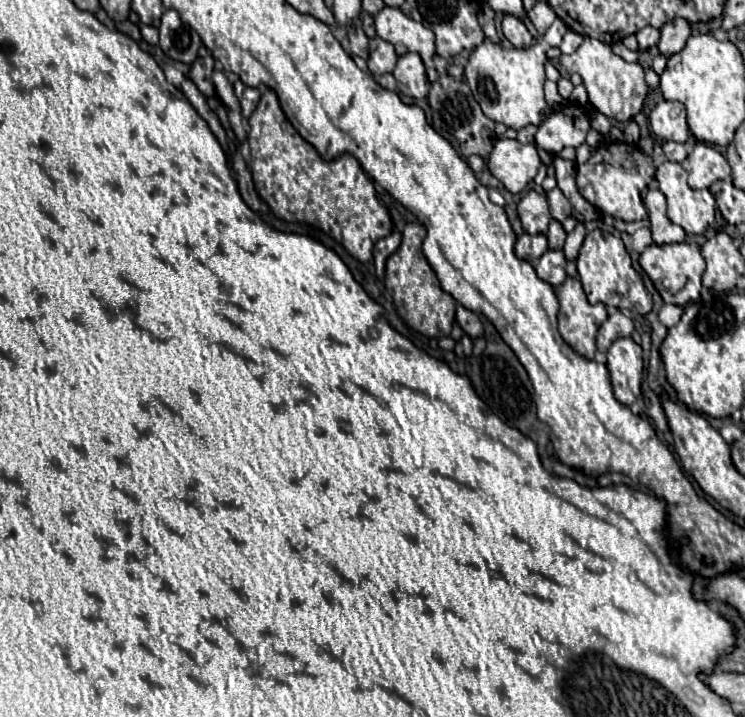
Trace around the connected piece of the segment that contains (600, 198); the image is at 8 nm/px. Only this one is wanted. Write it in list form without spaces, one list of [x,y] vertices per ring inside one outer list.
[[[621,142],[600,145],[585,164],[577,166],[577,188],[579,188],[581,196],[589,204],[593,204],[599,212],[611,214],[611,216],[621,218],[625,222],[647,220],[647,210],[645,210],[643,198],[641,198],[641,190],[645,186],[649,186],[649,174],[653,174],[651,162],[647,160],[647,166],[649,166],[649,172],[647,172],[647,168],[641,166],[641,164],[645,164],[645,156],[643,154],[639,158],[631,156],[627,148],[629,146],[625,146]]]

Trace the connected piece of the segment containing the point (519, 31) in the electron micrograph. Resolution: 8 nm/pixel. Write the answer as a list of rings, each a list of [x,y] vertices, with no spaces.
[[[515,16],[503,18],[503,34],[515,48],[527,48],[533,44],[533,36],[525,28],[525,24],[521,20],[517,20]]]

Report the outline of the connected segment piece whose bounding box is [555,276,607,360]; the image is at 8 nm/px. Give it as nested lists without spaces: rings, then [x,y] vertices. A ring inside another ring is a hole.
[[[571,276],[555,288],[555,294],[561,304],[557,316],[559,334],[577,354],[593,360],[597,352],[595,334],[607,318],[605,306],[601,302],[589,304],[581,288],[581,282]]]

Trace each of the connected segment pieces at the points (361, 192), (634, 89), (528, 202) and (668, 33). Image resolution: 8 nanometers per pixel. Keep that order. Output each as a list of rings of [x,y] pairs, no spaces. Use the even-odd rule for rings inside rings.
[[[267,90],[249,118],[247,142],[251,149],[251,170],[257,194],[269,204],[275,216],[289,222],[305,222],[321,228],[339,240],[351,256],[369,262],[377,240],[391,232],[391,218],[377,200],[373,182],[367,178],[357,158],[343,154],[335,160],[323,160],[319,152],[305,142],[285,118],[277,94]]]
[[[585,38],[585,42],[575,50],[575,54],[561,56],[561,66],[565,72],[577,72],[583,78],[583,84],[589,92],[589,102],[611,120],[629,122],[645,108],[645,98],[649,96],[649,88],[645,82],[645,74],[641,64],[629,64],[621,56],[613,54],[609,44],[603,44],[593,38]]]
[[[529,190],[517,204],[517,212],[519,212],[521,224],[527,234],[545,234],[547,232],[551,214],[549,214],[547,198],[543,194]]]
[[[675,18],[671,22],[667,22],[661,28],[661,40],[657,44],[659,52],[665,56],[673,56],[677,52],[683,50],[687,38],[691,36],[691,26],[685,18]]]

